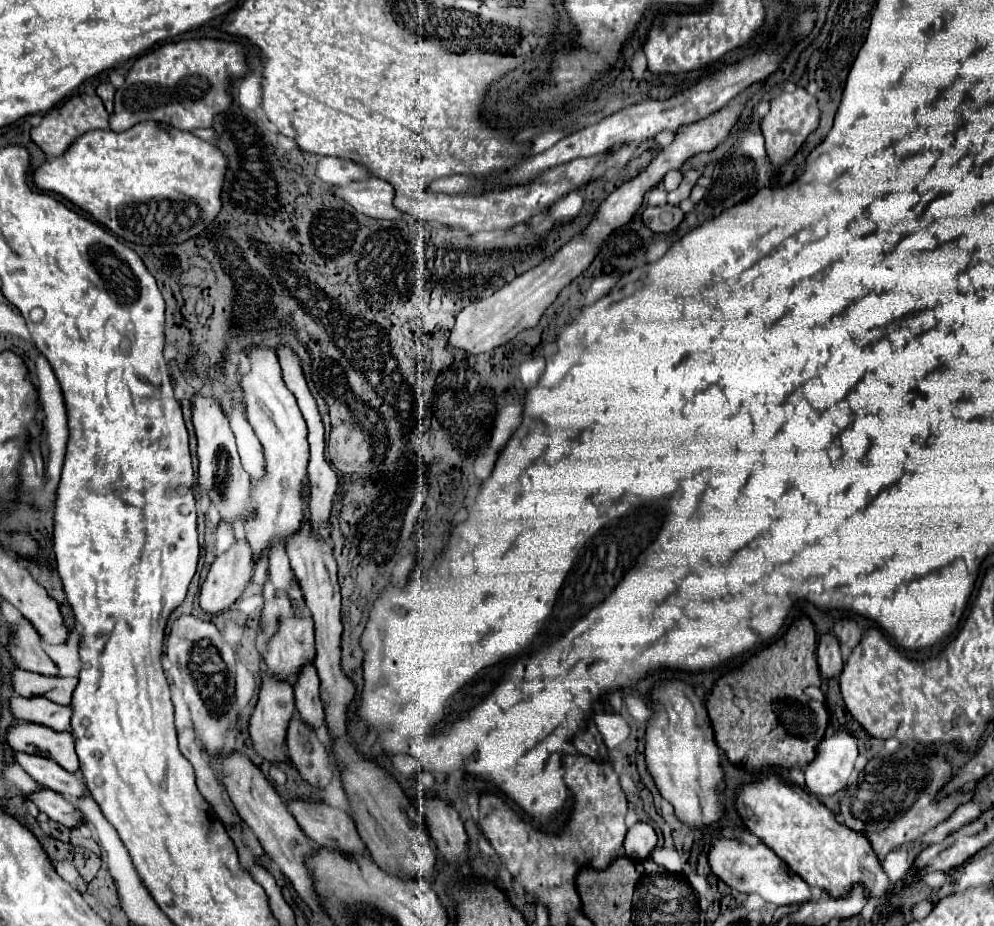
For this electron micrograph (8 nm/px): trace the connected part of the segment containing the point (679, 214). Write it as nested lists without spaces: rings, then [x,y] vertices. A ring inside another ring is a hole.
[[[648,206],[642,214],[644,224],[652,230],[652,232],[672,232],[684,218],[684,212],[678,206]]]

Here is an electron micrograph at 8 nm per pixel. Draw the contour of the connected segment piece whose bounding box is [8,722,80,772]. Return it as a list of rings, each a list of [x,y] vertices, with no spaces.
[[[16,722],[8,730],[8,744],[18,752],[44,754],[58,762],[68,772],[80,770],[80,760],[74,750],[76,740],[72,734],[60,734],[56,730],[48,730],[46,726],[36,726],[32,722],[28,724]]]

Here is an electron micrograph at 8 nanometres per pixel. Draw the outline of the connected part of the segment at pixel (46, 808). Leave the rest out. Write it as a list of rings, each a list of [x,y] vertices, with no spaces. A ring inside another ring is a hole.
[[[38,790],[28,798],[38,806],[40,812],[46,812],[52,820],[68,828],[80,828],[84,822],[84,814],[80,812],[80,808],[54,790]]]

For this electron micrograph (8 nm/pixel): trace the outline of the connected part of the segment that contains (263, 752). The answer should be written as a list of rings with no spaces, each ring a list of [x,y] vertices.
[[[264,672],[262,678],[262,688],[260,688],[260,700],[256,704],[256,710],[250,718],[250,738],[254,750],[268,762],[290,762],[288,752],[286,752],[286,730],[290,720],[294,718],[296,706],[294,706],[294,690],[290,682],[280,682],[272,678],[268,672]]]

